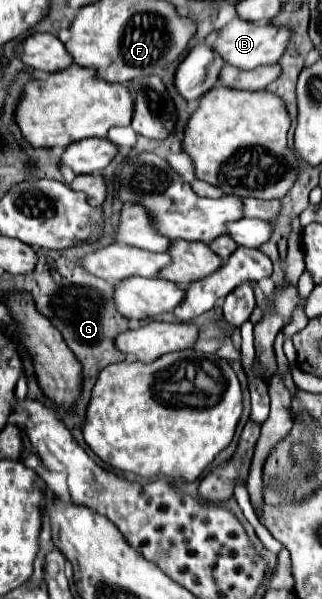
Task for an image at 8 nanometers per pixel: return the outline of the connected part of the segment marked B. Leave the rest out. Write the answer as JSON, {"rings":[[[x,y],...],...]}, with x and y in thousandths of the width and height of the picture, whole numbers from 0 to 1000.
{"rings":[[[724,32],[699,45],[686,45],[668,58],[655,58],[655,82],[680,88],[680,95],[736,112],[736,115],[792,115],[804,109],[860,105],[898,72],[898,48],[891,45],[848,45],[835,38],[798,42],[755,32]]]}

